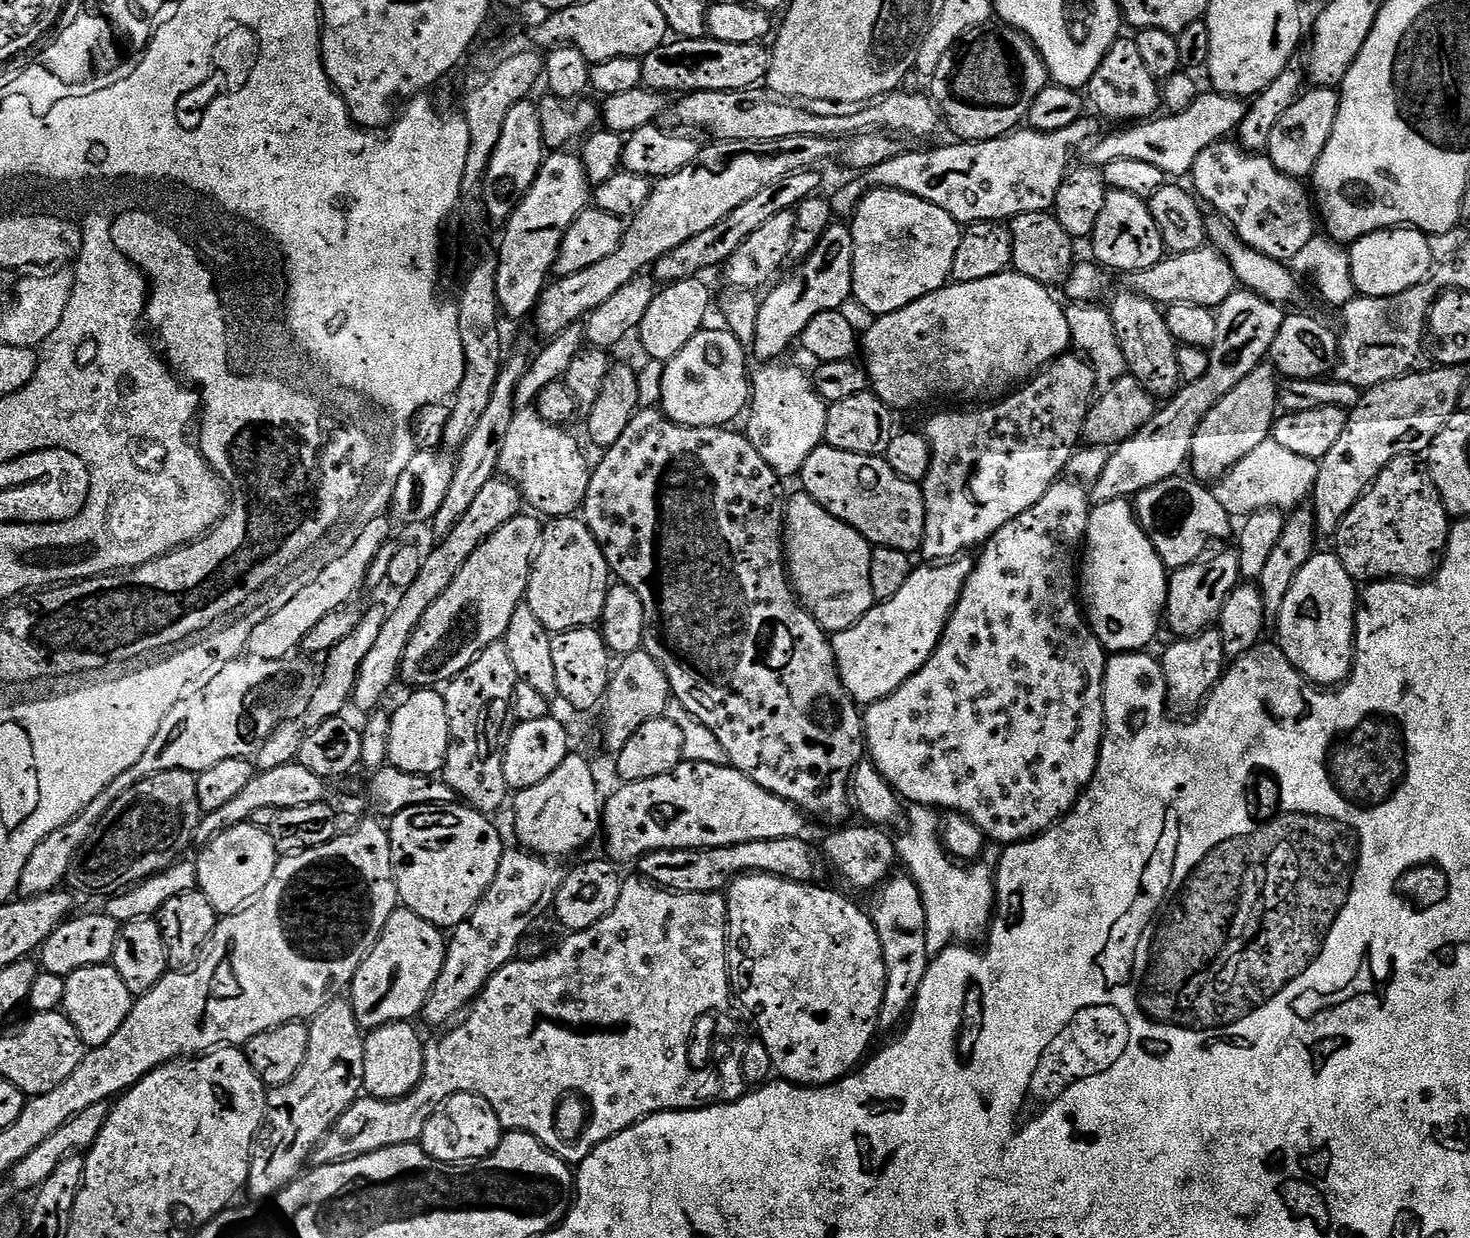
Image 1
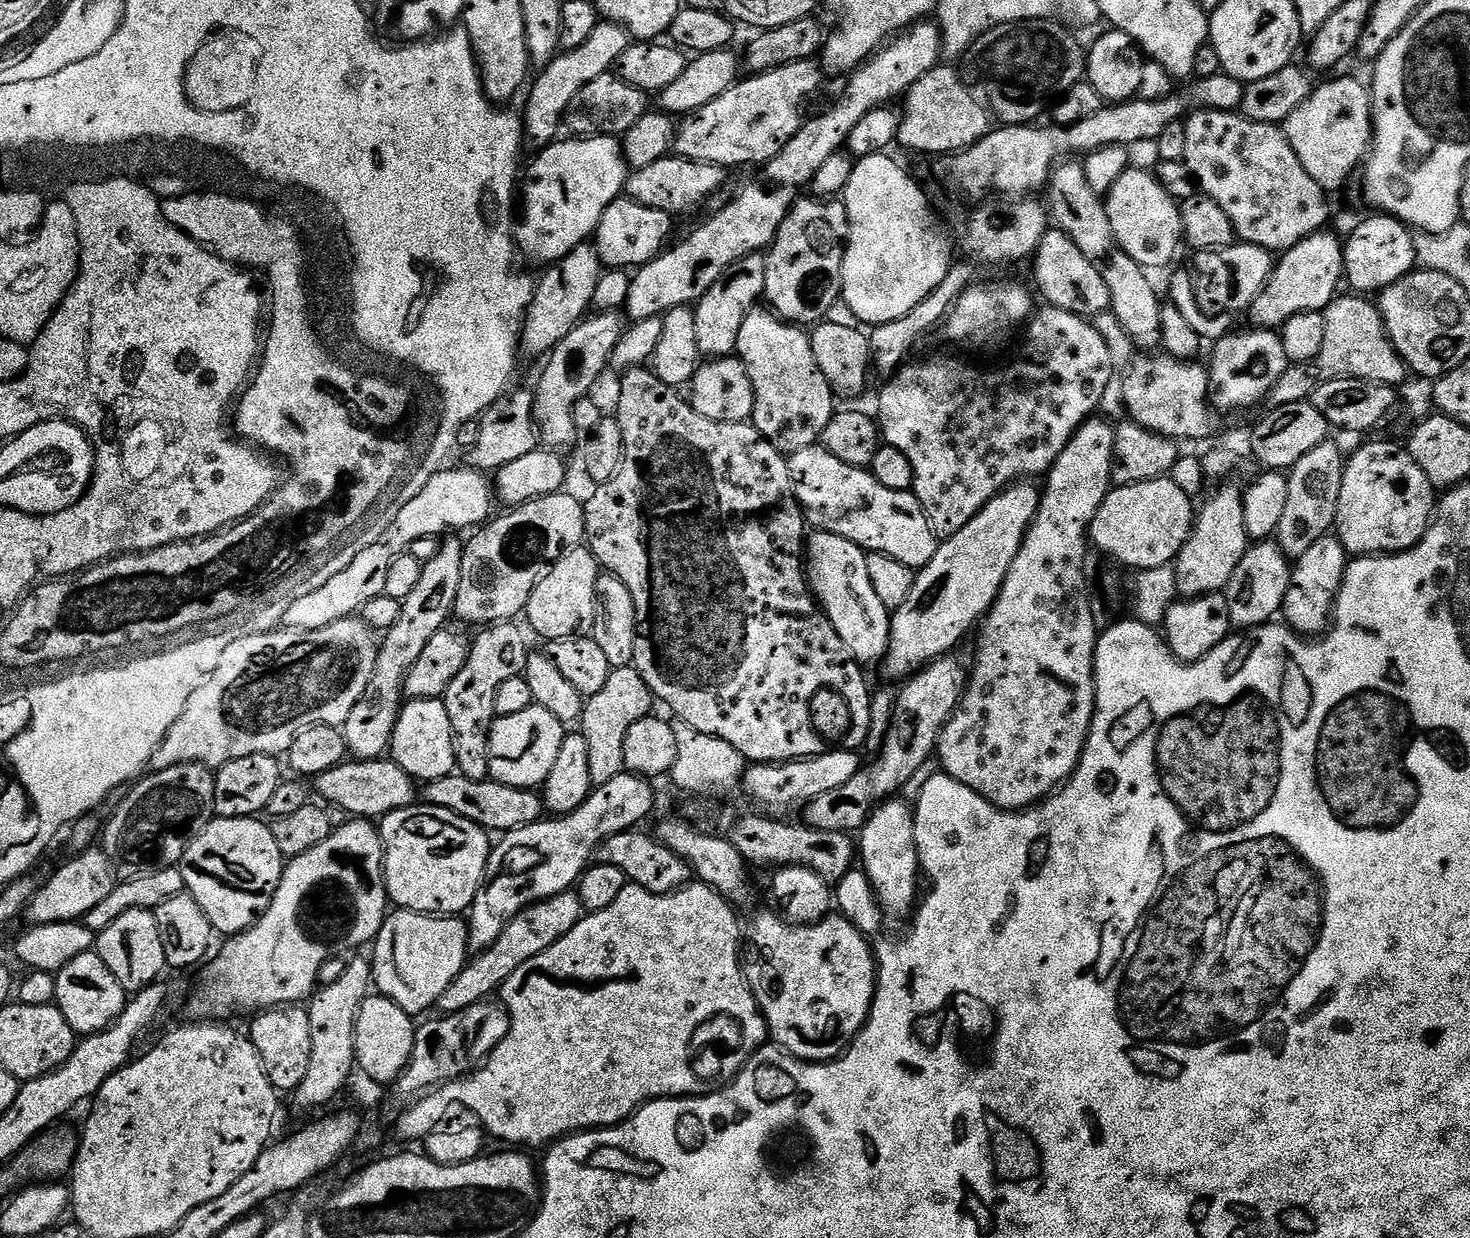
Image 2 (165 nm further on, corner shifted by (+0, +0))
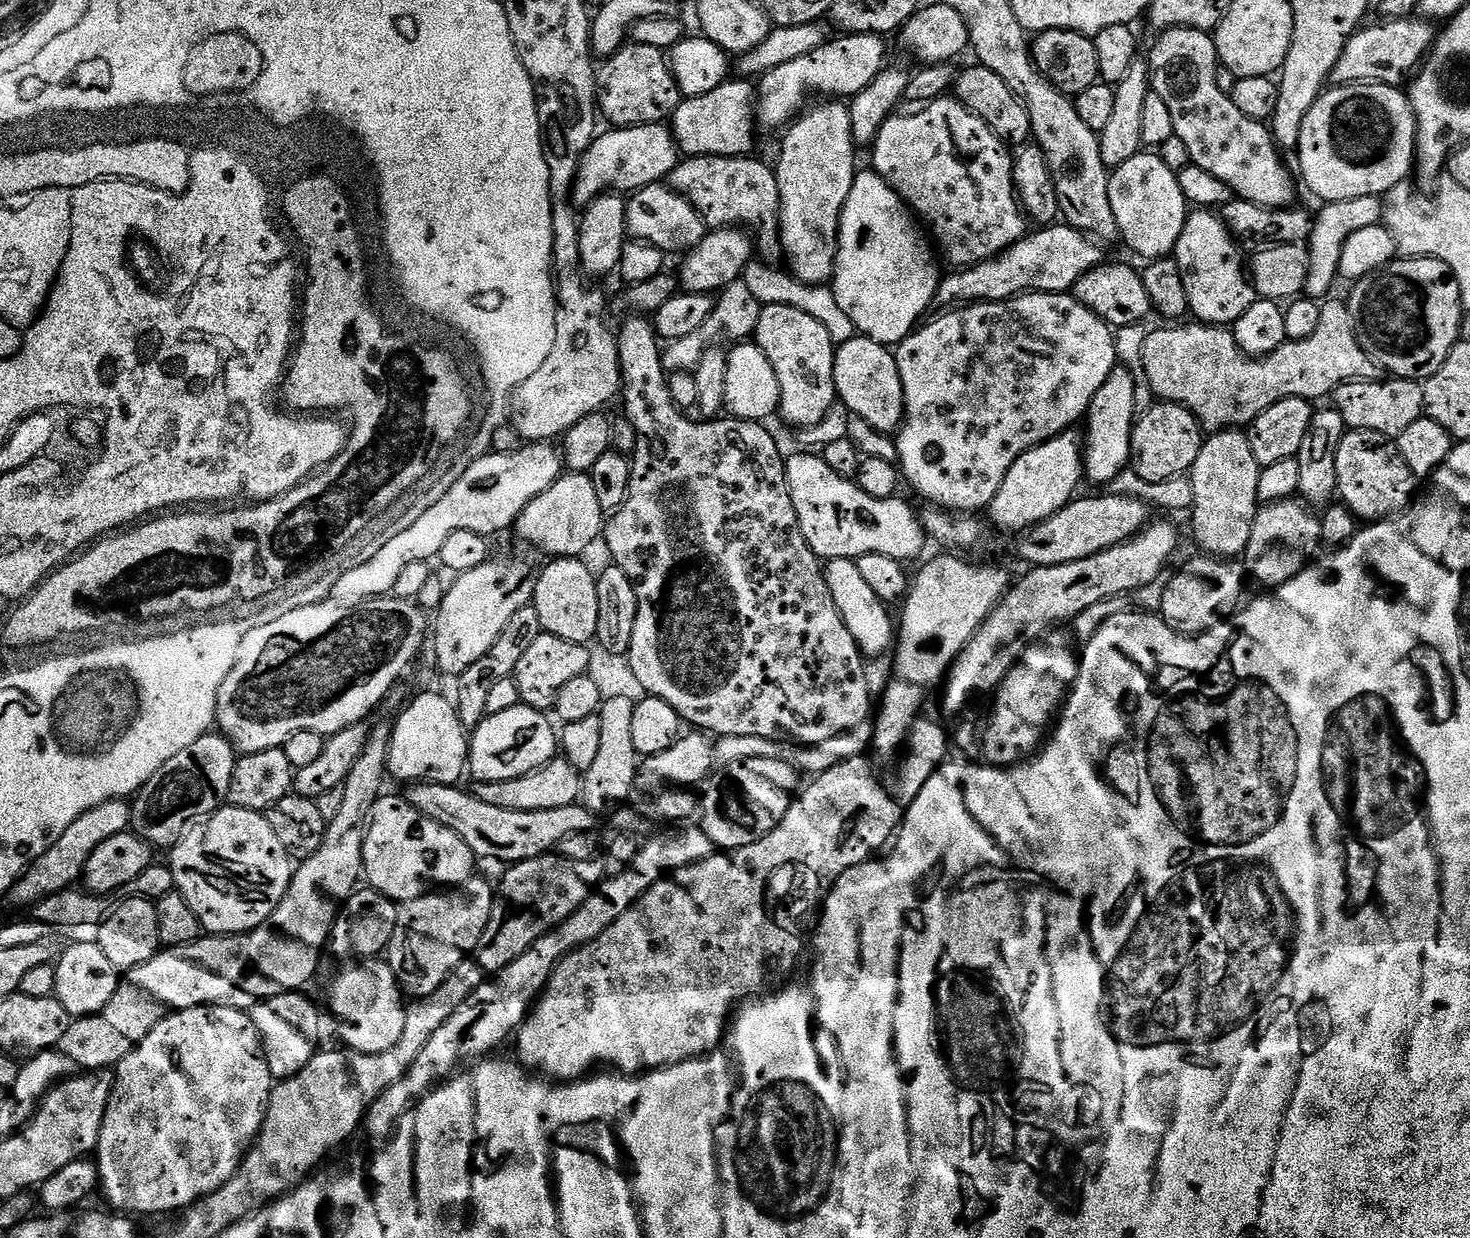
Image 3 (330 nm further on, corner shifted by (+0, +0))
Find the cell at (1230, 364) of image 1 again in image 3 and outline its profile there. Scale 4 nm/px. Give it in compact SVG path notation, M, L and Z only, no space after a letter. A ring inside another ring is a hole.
M1367 196L1366 198L1350 198L1342 202L1328 202L1315 217L1312 225L1312 234L1306 241L1308 249L1308 281L1304 292L1311 299L1320 302L1329 295L1335 284L1338 284L1340 275L1340 255L1342 246L1346 246L1346 238L1357 230L1366 230L1366 226L1374 226L1381 223L1386 216L1386 204L1379 196Z

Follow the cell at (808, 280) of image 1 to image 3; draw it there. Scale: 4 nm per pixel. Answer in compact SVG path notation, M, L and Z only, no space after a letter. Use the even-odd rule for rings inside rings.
M820 103L824 104L818 105L817 108L809 107L803 115L791 121L790 127L783 133L785 136L784 145L780 148L780 161L774 164L780 191L780 244L784 248L786 264L788 260L786 268L800 283L813 286L827 285L836 270L836 241L840 239L840 215L858 171L858 145L852 141L848 104Z

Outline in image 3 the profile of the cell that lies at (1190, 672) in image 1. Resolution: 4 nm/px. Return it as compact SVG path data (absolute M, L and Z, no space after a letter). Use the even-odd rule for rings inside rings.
M1207 554L1197 555L1188 572L1175 573L1162 594L1160 619L1182 636L1200 636L1235 617L1244 596L1246 573L1239 563Z

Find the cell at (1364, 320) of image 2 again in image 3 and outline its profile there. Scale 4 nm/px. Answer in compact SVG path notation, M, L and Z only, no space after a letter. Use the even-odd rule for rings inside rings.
M1343 299L1331 300L1321 307L1318 330L1314 330L1310 338L1286 342L1269 356L1259 358L1245 356L1236 339L1232 337L1231 331L1224 326L1184 322L1179 326L1164 326L1168 328L1160 328L1157 332L1156 329L1149 331L1144 347L1143 379L1148 380L1156 398L1188 408L1196 416L1201 429L1212 434L1251 426L1267 408L1286 398L1302 398L1316 402L1319 396L1331 397L1339 384L1380 380L1382 370L1365 354L1362 346L1358 346L1358 338L1354 338L1347 303Z

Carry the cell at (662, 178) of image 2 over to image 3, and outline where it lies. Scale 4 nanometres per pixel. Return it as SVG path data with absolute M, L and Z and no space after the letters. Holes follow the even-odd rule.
M751 155L684 156L668 175L666 184L673 192L686 198L690 202L690 206L694 206L694 210L709 229L743 226L745 229L751 230L754 233L755 243L758 245L759 259L765 264L776 266L781 263L784 256L784 248L780 244L780 191L776 173L769 165L767 168L762 161L752 159Z

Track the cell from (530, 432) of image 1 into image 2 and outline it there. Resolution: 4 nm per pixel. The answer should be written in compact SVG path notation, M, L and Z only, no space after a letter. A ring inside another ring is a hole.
M596 312L570 330L570 334L566 334L566 338L562 338L547 357L548 365L534 387L534 403L538 436L549 449L564 450L567 444L578 438L573 416L575 403L592 392L590 390L599 382L604 367L609 367L614 346L618 346L618 338L622 338L625 327L626 320L620 312Z

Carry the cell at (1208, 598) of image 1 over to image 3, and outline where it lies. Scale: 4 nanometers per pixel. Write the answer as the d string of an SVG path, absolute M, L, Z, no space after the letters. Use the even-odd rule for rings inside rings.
M1225 430L1205 439L1190 473L1192 536L1201 553L1217 558L1243 557L1258 511L1260 469L1254 450L1250 450L1247 431Z

